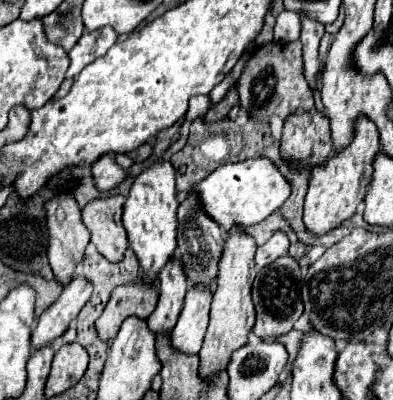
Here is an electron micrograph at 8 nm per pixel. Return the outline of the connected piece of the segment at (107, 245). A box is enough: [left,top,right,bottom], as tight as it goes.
[83,196,127,262]

